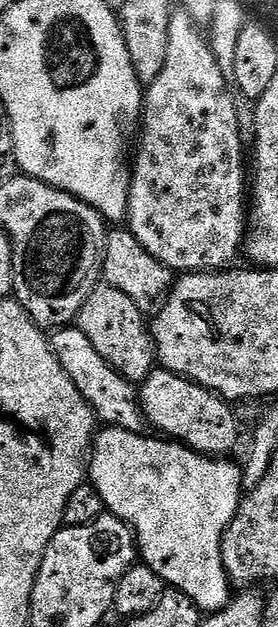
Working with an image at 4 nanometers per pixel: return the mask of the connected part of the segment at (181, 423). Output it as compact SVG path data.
M159 366L149 373L143 383L138 385L139 408L143 411L144 421L156 428L156 433L170 438L172 441L187 445L194 452L199 452L202 456L212 456L223 458L239 444L239 420L235 417L235 412L230 403L222 400L216 392L211 392L208 388L202 388L200 384L195 384L192 380L186 380L184 376L178 376L168 372L166 368Z

